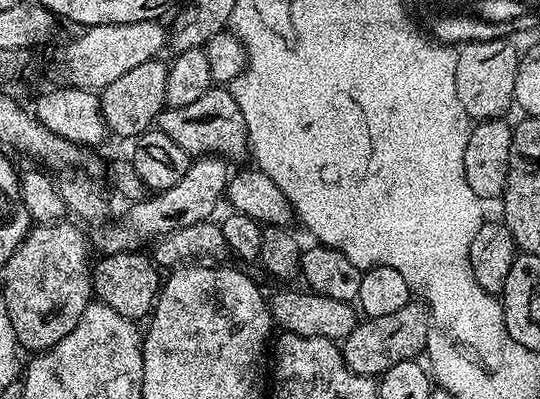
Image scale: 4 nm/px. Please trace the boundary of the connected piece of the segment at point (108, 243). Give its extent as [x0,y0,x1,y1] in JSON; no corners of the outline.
[90,157,230,256]

